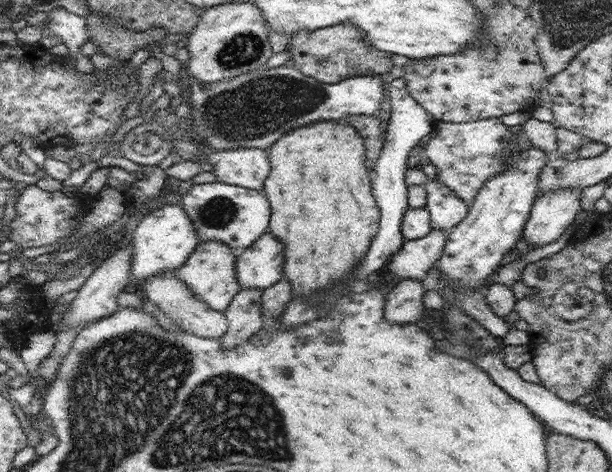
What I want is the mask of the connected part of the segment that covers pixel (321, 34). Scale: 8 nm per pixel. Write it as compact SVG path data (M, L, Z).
M342 23L331 25L314 31L296 31L291 35L288 49L295 67L304 75L313 77L325 84L342 81L352 76L384 75L389 73L393 53L380 51L364 41L364 33L356 29L356 25Z

